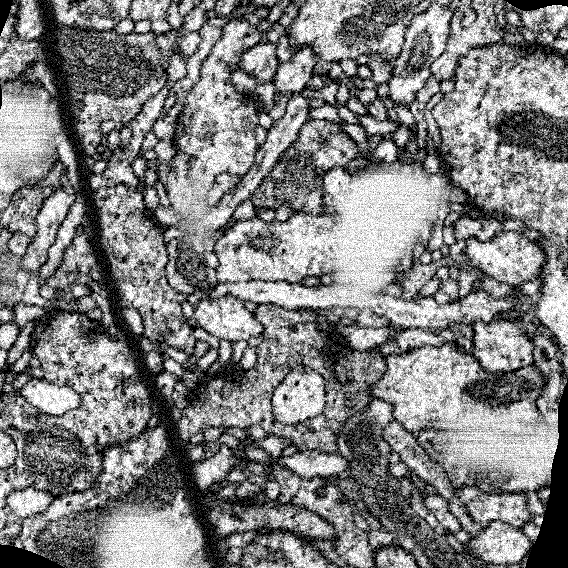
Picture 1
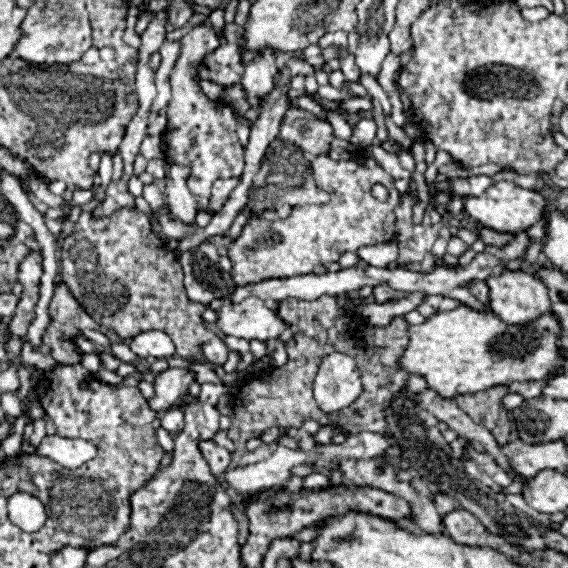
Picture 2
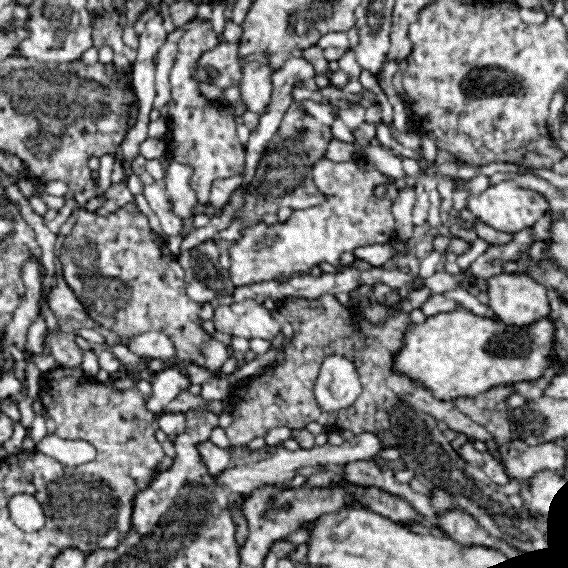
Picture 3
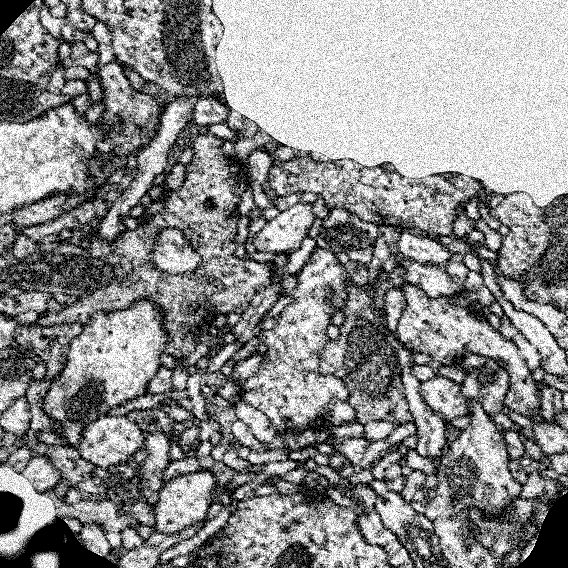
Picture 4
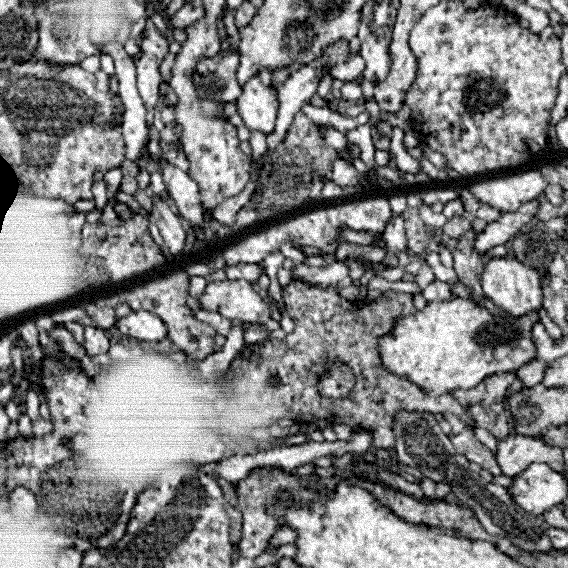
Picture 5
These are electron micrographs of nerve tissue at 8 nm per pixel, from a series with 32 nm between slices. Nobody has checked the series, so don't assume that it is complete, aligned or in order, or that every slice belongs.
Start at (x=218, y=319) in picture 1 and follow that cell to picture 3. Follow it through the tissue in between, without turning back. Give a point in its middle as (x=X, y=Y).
(x=250, y=320)

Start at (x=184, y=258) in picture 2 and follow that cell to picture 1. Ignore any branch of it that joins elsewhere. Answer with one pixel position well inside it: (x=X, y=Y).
(x=186, y=272)

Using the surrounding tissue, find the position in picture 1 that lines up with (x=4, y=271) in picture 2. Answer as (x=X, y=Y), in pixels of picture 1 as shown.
(x=26, y=209)

